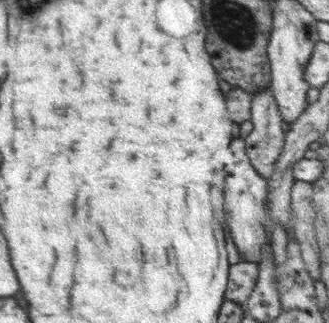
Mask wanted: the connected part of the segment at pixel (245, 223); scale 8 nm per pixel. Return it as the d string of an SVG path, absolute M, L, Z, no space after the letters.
M242 138L233 139L229 147L237 159L237 165L235 165L235 173L229 173L225 177L227 183L225 183L223 201L224 217L230 228L232 240L238 252L241 253L241 263L257 264L263 259L263 245L267 246L268 244L264 222L268 219L268 212L266 211L268 180L259 175L251 165L251 161L246 155L246 143Z

